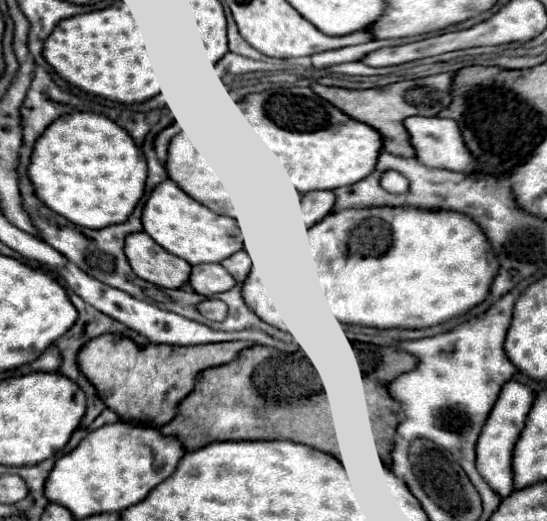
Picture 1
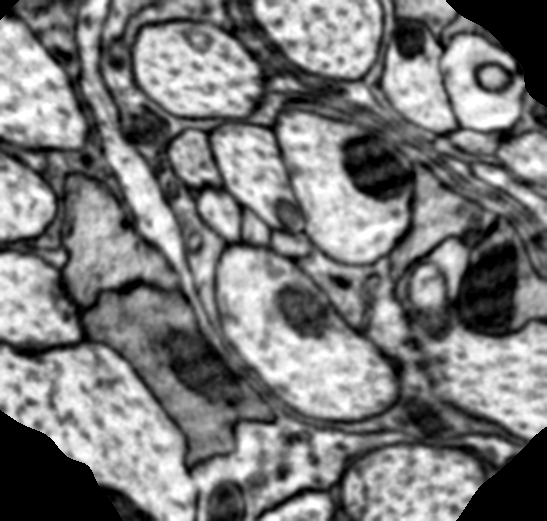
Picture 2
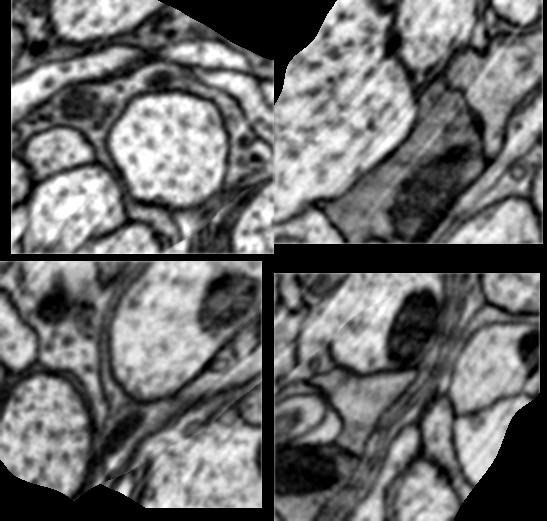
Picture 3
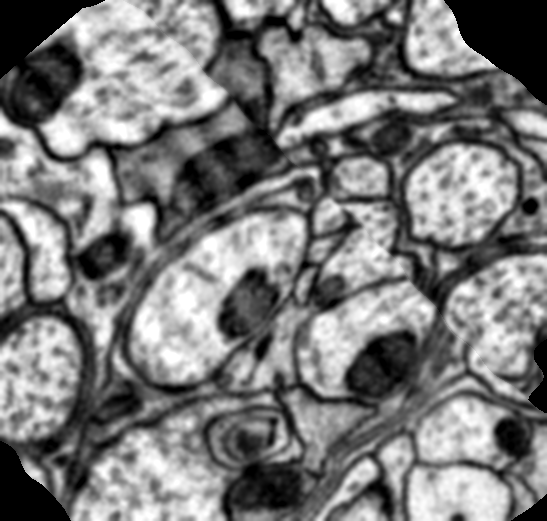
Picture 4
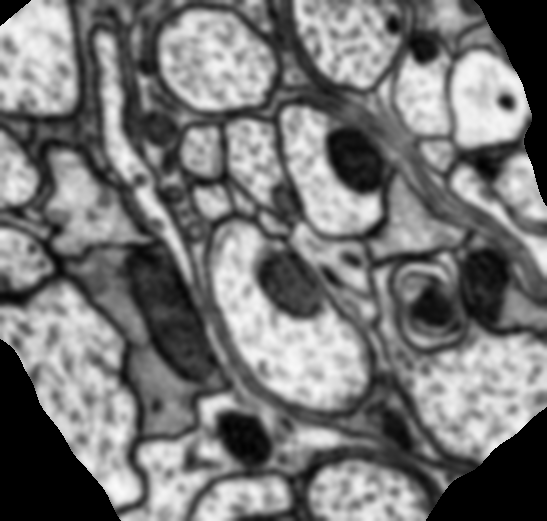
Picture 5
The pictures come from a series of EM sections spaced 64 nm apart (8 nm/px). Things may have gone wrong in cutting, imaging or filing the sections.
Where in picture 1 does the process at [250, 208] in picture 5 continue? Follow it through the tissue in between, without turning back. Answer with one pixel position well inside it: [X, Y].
[238, 267]

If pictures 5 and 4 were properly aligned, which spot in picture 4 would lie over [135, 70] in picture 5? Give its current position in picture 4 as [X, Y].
[455, 119]

